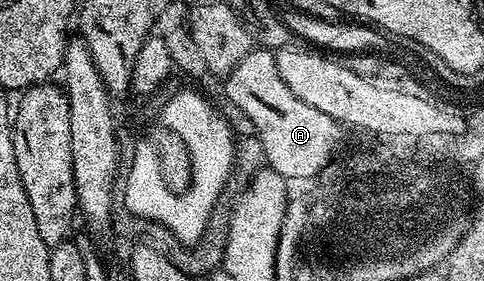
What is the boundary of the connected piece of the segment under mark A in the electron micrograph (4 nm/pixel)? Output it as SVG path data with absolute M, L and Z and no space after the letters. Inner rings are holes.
M252 47L251 52L245 54L241 62L237 62L237 66L226 76L222 84L224 94L247 115L248 122L255 127L255 132L259 135L259 144L267 155L266 163L277 174L281 174L284 180L307 182L318 177L327 168L325 166L330 162L331 155L338 150L339 143L343 140L344 125L329 118L329 114L321 114L321 110L309 106L309 102L301 102L301 98L297 98L297 94L293 94L293 90L285 86L285 78L281 78L277 70L275 52L272 49Z

